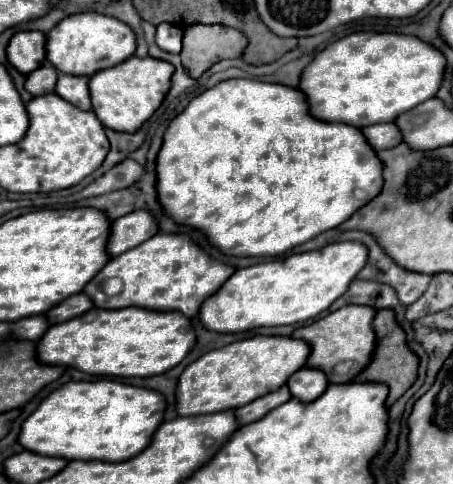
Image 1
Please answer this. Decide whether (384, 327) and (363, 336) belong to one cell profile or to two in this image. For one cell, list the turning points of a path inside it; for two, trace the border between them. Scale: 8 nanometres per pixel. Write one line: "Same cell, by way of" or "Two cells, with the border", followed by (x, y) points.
Two cells, with the border (352, 382), (368, 366), (372, 359), (372, 354), (376, 347), (376, 333), (372, 326), (372, 320), (376, 315), (376, 311)

